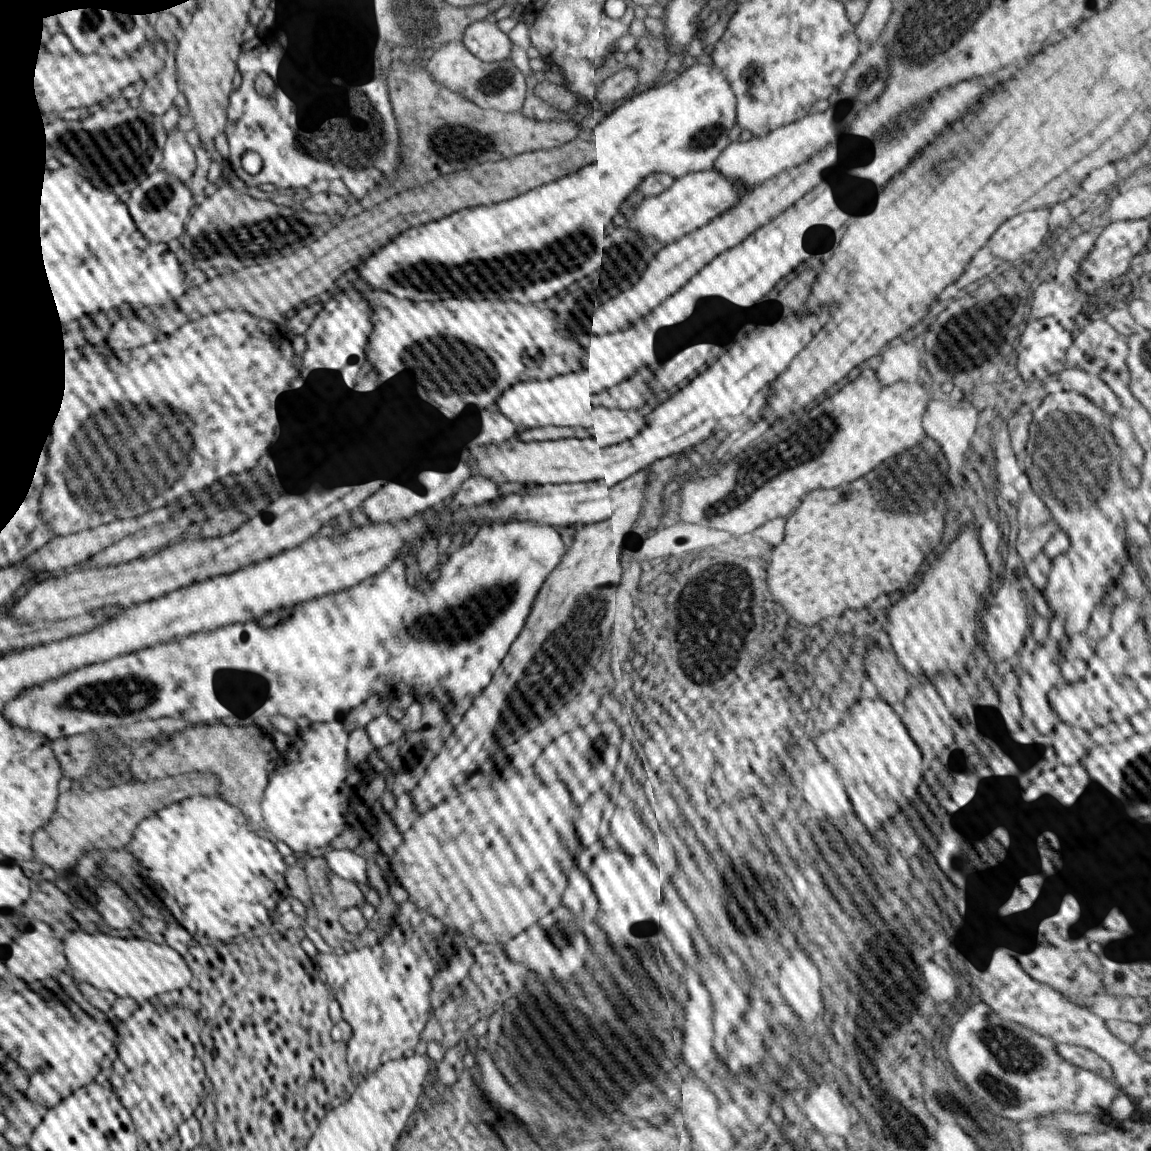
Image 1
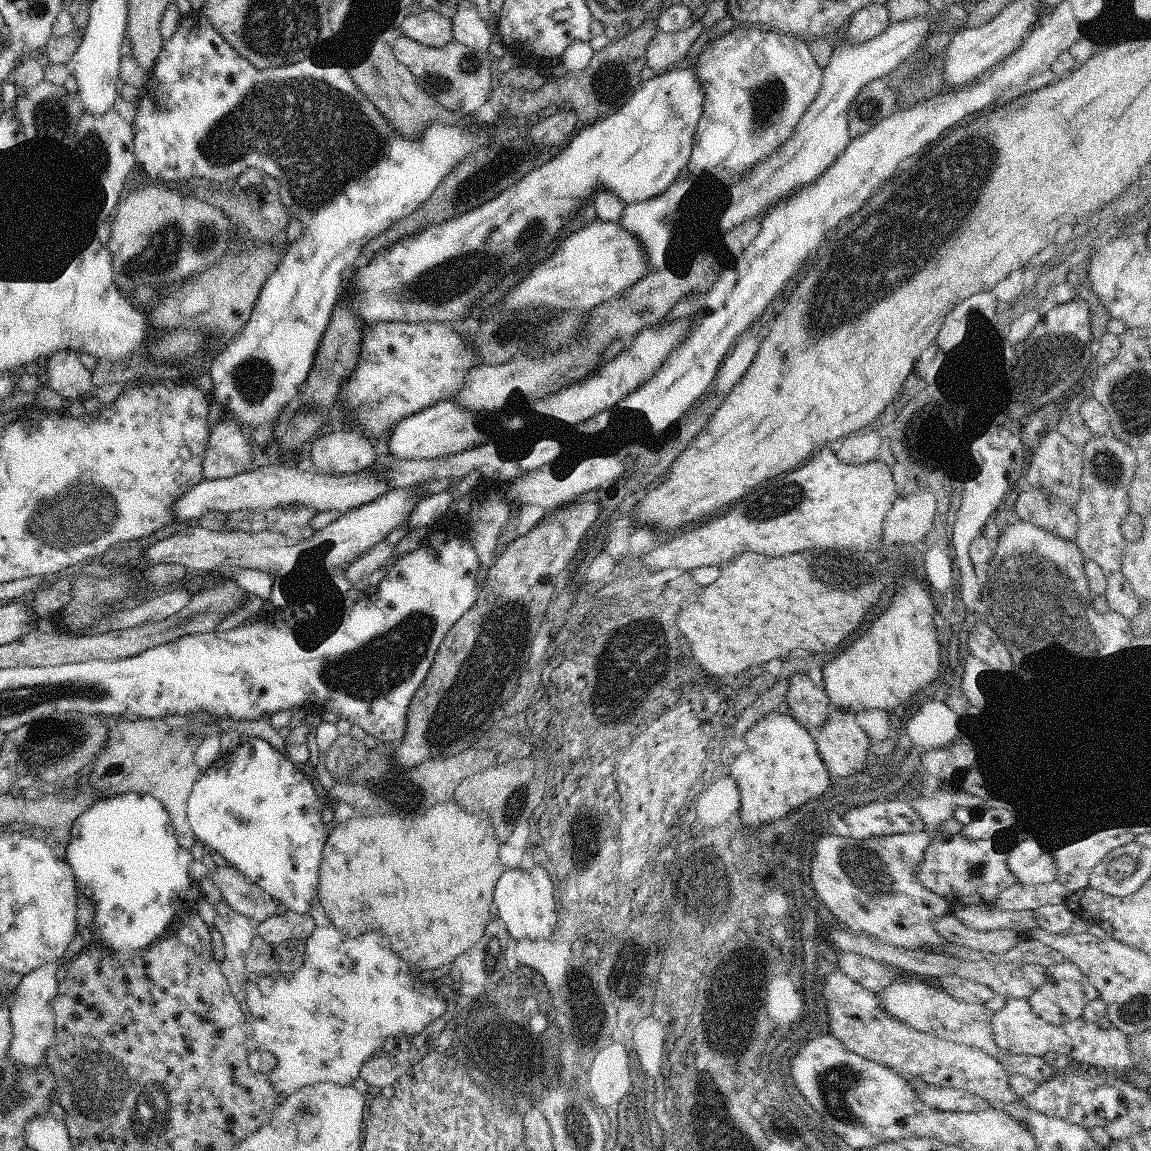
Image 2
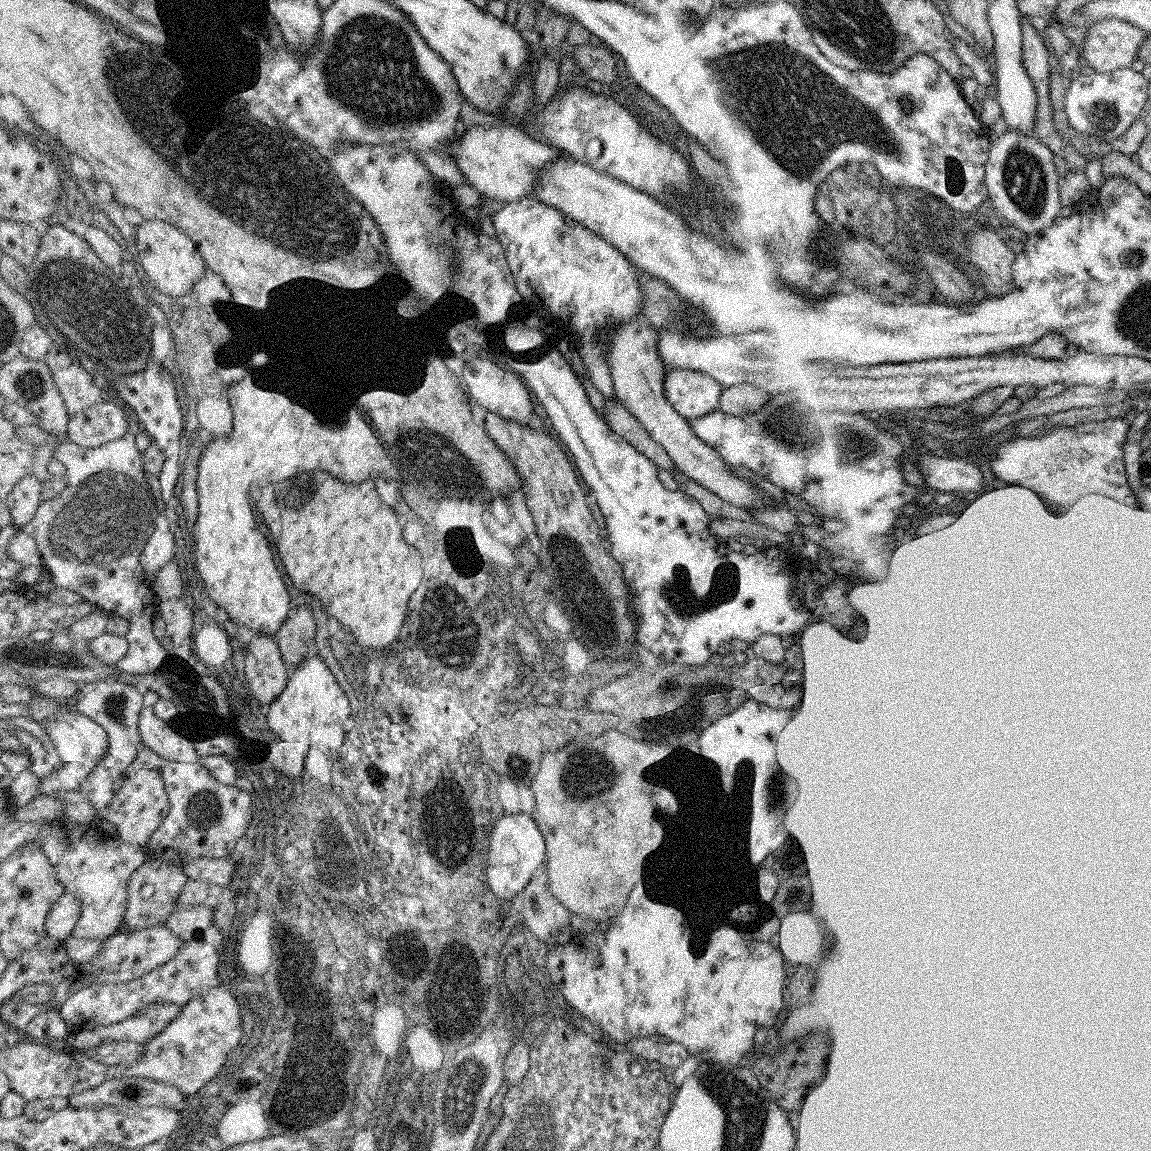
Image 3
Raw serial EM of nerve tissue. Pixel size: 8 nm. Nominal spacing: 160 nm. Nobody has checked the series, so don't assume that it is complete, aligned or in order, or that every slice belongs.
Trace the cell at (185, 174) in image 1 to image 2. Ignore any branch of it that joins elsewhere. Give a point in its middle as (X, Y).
(95, 66)

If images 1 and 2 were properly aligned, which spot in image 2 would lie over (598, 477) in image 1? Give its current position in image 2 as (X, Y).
(518, 506)

